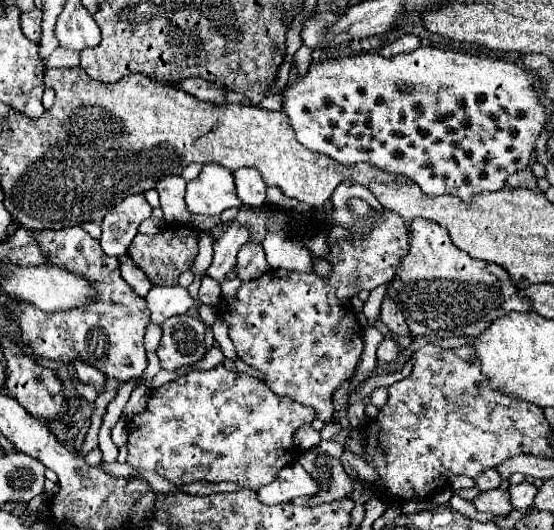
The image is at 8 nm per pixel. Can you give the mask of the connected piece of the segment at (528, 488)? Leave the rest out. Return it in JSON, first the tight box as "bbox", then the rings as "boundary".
{"bbox":[509,482,537,510],"boundary":[[[521,482],[521,484],[511,484],[509,486],[511,494],[511,504],[515,510],[527,510],[537,494],[537,488],[531,482]]]}

